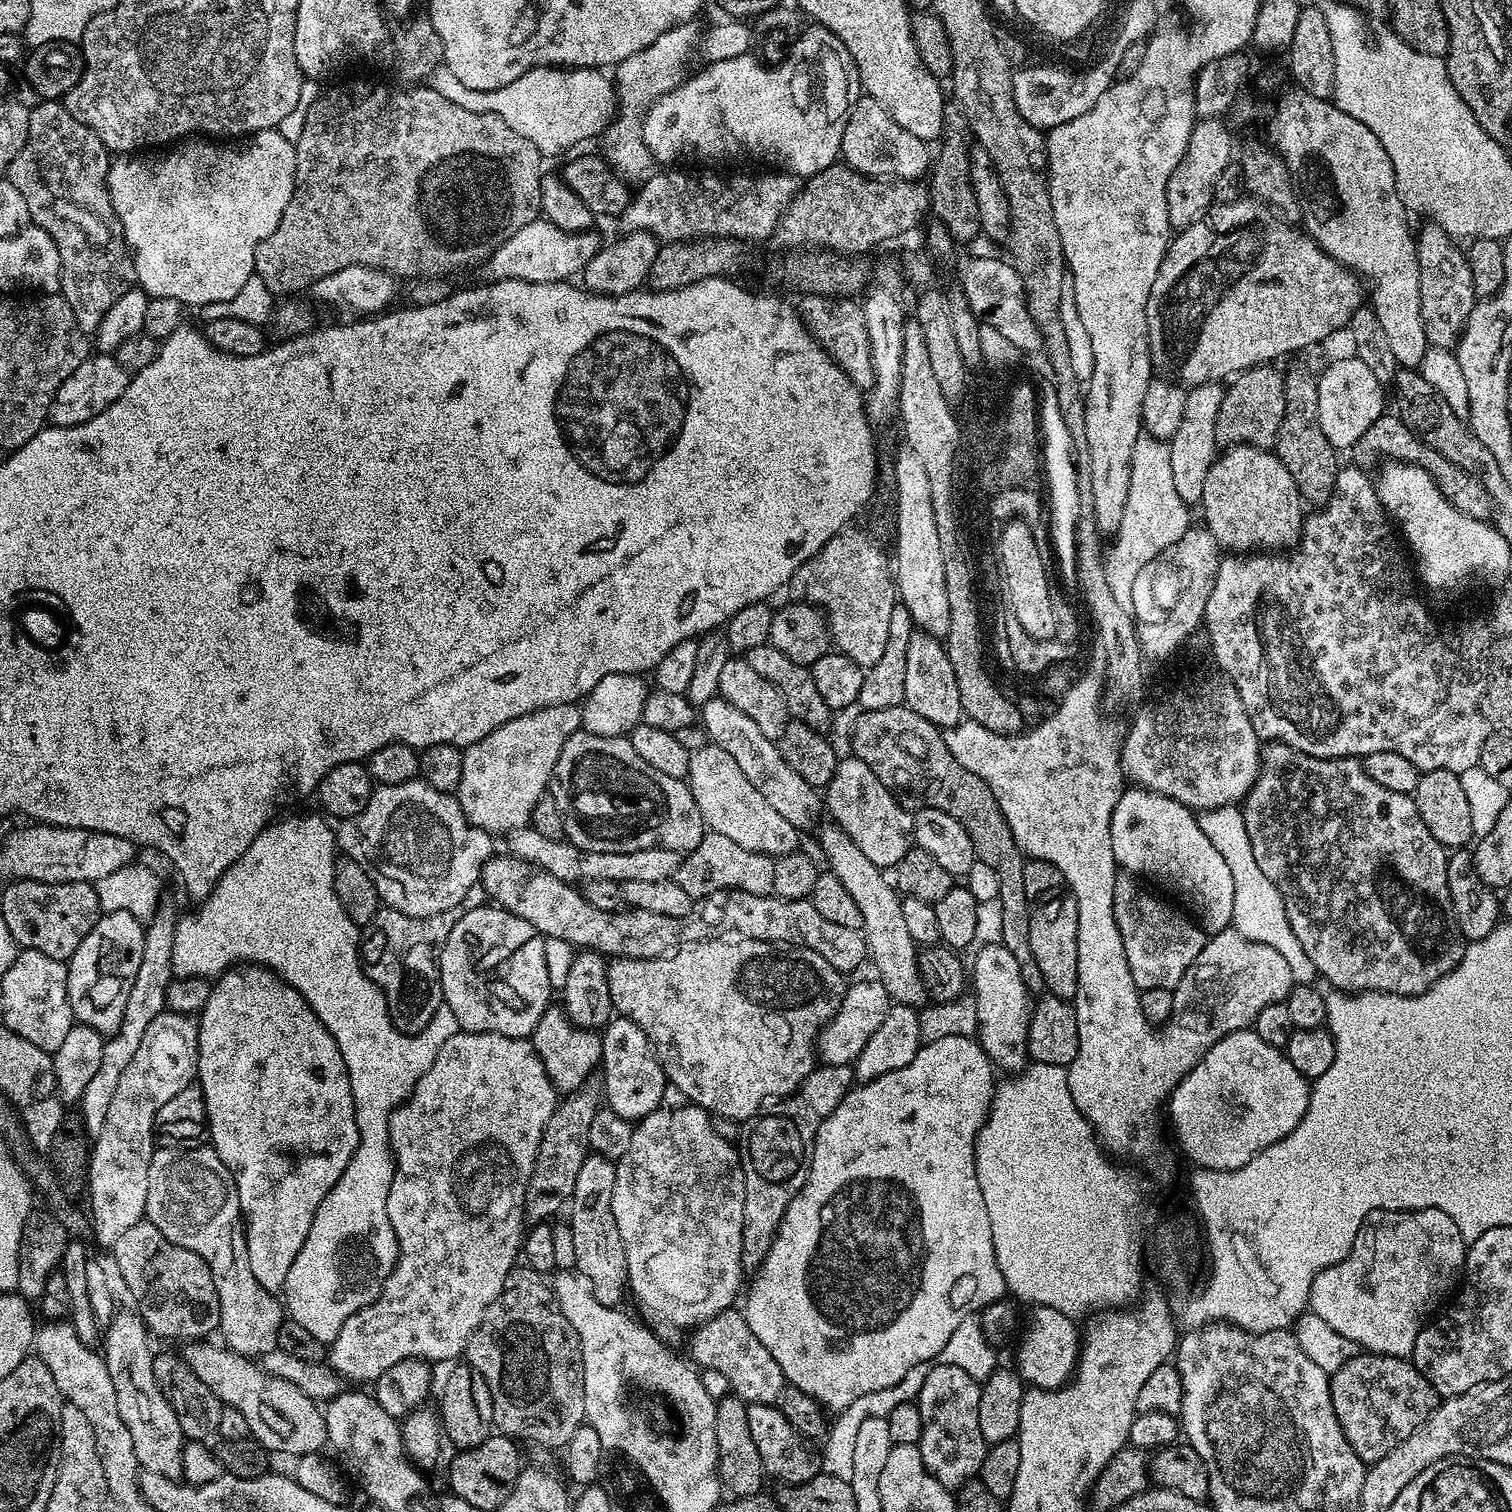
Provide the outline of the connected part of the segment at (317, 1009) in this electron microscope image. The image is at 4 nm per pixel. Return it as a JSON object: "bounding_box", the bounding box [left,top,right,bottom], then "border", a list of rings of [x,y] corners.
{"bounding_box":[172,815,461,1346],"border":[[[320,815],[321,817],[287,816],[277,819],[269,824],[267,828],[263,828],[261,832],[256,833],[254,842],[250,842],[246,854],[242,854],[242,858],[238,858],[238,862],[234,862],[234,866],[230,866],[226,870],[226,874],[222,874],[222,878],[216,882],[212,893],[197,907],[200,909],[197,912],[190,913],[189,916],[181,915],[177,919],[176,929],[174,930],[175,945],[172,947],[172,967],[177,977],[203,976],[205,978],[215,978],[221,972],[227,972],[229,968],[239,965],[241,962],[271,968],[287,984],[297,988],[302,994],[302,998],[306,998],[306,1002],[312,1007],[314,1014],[322,1022],[322,1026],[326,1026],[330,1030],[334,1042],[338,1042],[338,1050],[342,1050],[342,1058],[346,1062],[346,1070],[350,1078],[350,1090],[354,1098],[354,1110],[356,1111],[358,1138],[360,1141],[346,1166],[346,1170],[342,1170],[342,1176],[338,1178],[338,1182],[334,1182],[330,1194],[326,1194],[326,1198],[320,1200],[318,1210],[314,1214],[314,1222],[310,1222],[310,1234],[306,1234],[306,1242],[302,1242],[302,1250],[298,1250],[298,1258],[294,1258],[294,1262],[286,1274],[286,1282],[282,1289],[282,1304],[287,1315],[294,1322],[298,1322],[298,1326],[304,1327],[314,1339],[328,1346],[331,1345],[332,1339],[338,1334],[342,1322],[346,1322],[346,1318],[350,1318],[350,1314],[362,1310],[367,1304],[372,1304],[378,1298],[380,1288],[386,1282],[386,1278],[392,1273],[392,1268],[396,1264],[396,1235],[390,1226],[390,1218],[386,1214],[386,1194],[390,1194],[390,1182],[395,1168],[392,1149],[388,1147],[388,1118],[393,1110],[414,1090],[418,1078],[422,1078],[422,1074],[426,1074],[426,1070],[430,1070],[430,1066],[434,1066],[434,1058],[438,1058],[438,1050],[442,1050],[446,1038],[450,1038],[461,1029],[458,1026],[458,1018],[454,1018],[454,1010],[450,1010],[447,1006],[441,1006],[434,1014],[434,1018],[430,1018],[428,1025],[420,1032],[409,1034],[400,1032],[394,1027],[382,990],[377,984],[370,982],[370,978],[364,973],[364,965],[360,963],[361,929],[348,917],[346,910],[342,910],[342,902],[338,902],[338,894],[334,894],[334,865],[336,864],[338,849],[333,825],[328,825],[327,822],[329,823],[329,821],[323,815]]]}

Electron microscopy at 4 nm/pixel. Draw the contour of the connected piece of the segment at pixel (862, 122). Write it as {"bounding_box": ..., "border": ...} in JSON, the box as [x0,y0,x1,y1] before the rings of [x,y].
{"bounding_box":[840,94,934,181],"border":[[[864,94],[853,106],[846,130],[842,130],[840,156],[847,167],[873,180],[919,181],[929,175],[933,166],[934,156],[932,152],[928,153],[928,148],[922,138],[910,134],[910,130],[902,130],[882,102]]]}

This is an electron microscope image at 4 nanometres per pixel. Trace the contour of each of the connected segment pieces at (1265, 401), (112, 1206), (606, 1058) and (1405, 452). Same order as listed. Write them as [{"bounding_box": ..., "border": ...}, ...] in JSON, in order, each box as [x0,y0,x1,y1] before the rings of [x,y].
[{"bounding_box":[1214,364,1285,449],"border":[[[1258,364],[1255,368],[1246,369],[1225,387],[1222,406],[1218,410],[1218,426],[1214,426],[1217,445],[1221,449],[1234,448],[1238,444],[1271,449],[1276,442],[1278,426],[1282,426],[1282,414],[1285,410],[1284,377],[1281,369],[1276,369],[1272,364]]]},{"bounding_box":[86,1012,199,1246],"border":[[[160,1012],[158,1018],[146,1026],[138,1051],[122,1073],[118,1090],[114,1090],[102,1130],[90,1148],[86,1185],[86,1200],[92,1203],[90,1232],[104,1246],[118,1242],[130,1226],[145,1219],[146,1182],[150,1178],[156,1115],[178,1090],[196,1080],[199,1033],[197,1021],[191,1015]]]},{"bounding_box":[600,1014,665,1122],"border":[[[616,1014],[604,1025],[600,1032],[600,1041],[602,1042],[600,1068],[602,1073],[604,1072],[603,1099],[607,1107],[612,1108],[614,1114],[618,1114],[623,1120],[639,1122],[642,1117],[649,1116],[665,1103],[664,1071],[655,1050],[652,1049],[650,1038],[646,1038],[638,1022],[630,1022],[630,1018]]]},{"bounding_box":[1350,414,1494,522],"border":[[[1385,414],[1377,418],[1370,426],[1370,430],[1366,430],[1366,434],[1362,434],[1362,438],[1358,438],[1358,442],[1352,445],[1350,455],[1352,455],[1351,463],[1365,470],[1372,470],[1372,467],[1375,469],[1381,462],[1419,464],[1426,470],[1426,474],[1430,474],[1434,478],[1434,482],[1442,490],[1444,497],[1459,512],[1475,520],[1488,522],[1493,519],[1491,516],[1494,505],[1479,476],[1469,472],[1466,468],[1459,468],[1457,464],[1450,462],[1450,458],[1442,458],[1442,454],[1438,454],[1438,450],[1426,447],[1404,425],[1404,421],[1399,415],[1396,417]]]}]

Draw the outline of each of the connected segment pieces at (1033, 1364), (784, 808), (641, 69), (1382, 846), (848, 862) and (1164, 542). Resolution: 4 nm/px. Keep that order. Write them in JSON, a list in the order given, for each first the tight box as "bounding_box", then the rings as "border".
[{"bounding_box":[1014,1305,1082,1389],"border":[[[1031,1305],[1023,1317],[1020,1330],[1020,1346],[1014,1361],[1017,1372],[1027,1385],[1036,1388],[1056,1389],[1064,1387],[1076,1371],[1082,1351],[1082,1336],[1071,1317],[1050,1306]]]},{"bounding_box":[698,695,818,830],"border":[[[719,695],[703,704],[698,712],[698,720],[708,733],[709,741],[722,746],[722,750],[726,750],[726,754],[738,762],[738,770],[750,778],[750,786],[754,786],[754,790],[758,790],[758,794],[762,794],[762,798],[766,798],[766,802],[770,802],[770,806],[774,806],[774,810],[778,810],[786,822],[793,824],[797,830],[804,830],[816,812],[818,792],[808,785],[806,778],[786,766],[786,758],[782,758],[776,749],[776,741],[766,738],[766,734],[758,730],[758,725],[747,714],[742,714],[738,706],[730,706],[730,702]]]},{"bounding_box":[602,22,702,178],"border":[[[696,22],[676,24],[670,30],[663,32],[650,46],[646,46],[638,54],[630,54],[630,58],[615,65],[614,91],[618,115],[603,133],[602,156],[621,177],[633,178],[632,176],[640,175],[643,177],[653,167],[654,161],[650,150],[640,138],[640,125],[652,103],[660,96],[674,91],[689,75],[688,63],[691,62],[692,56],[694,60],[701,35],[702,28],[699,28]]]},{"bounding_box":[1242,742,1466,996],"border":[[[1268,742],[1260,753],[1260,773],[1254,786],[1242,801],[1242,811],[1246,822],[1246,832],[1250,834],[1250,846],[1254,849],[1254,859],[1258,866],[1274,886],[1282,894],[1282,902],[1286,906],[1286,918],[1290,918],[1290,930],[1298,938],[1298,946],[1306,950],[1310,962],[1314,962],[1317,973],[1329,980],[1333,989],[1341,992],[1389,992],[1399,996],[1417,996],[1422,994],[1438,978],[1450,974],[1460,964],[1466,947],[1466,941],[1460,935],[1460,927],[1454,914],[1454,906],[1450,902],[1450,886],[1446,882],[1449,849],[1426,830],[1426,822],[1422,822],[1422,814],[1418,814],[1415,799],[1409,794],[1398,794],[1398,790],[1386,790],[1386,786],[1378,786],[1370,774],[1364,772],[1364,765],[1359,759],[1350,756],[1311,756],[1302,750],[1294,750],[1294,746],[1279,742]]]},{"bounding_box":[820,822,925,1006],"border":[[[834,822],[820,832],[820,848],[828,859],[827,871],[833,872],[854,897],[858,911],[862,914],[862,935],[864,947],[870,957],[870,964],[876,967],[875,975],[886,986],[889,1001],[898,1004],[920,1006],[925,1003],[924,980],[920,977],[918,945],[910,938],[904,915],[902,914],[902,896],[890,883],[885,873]]]},{"bounding_box":[1104,434,1190,609],"border":[[[1142,434],[1138,442],[1134,442],[1134,454],[1130,466],[1130,490],[1126,494],[1126,508],[1122,510],[1122,522],[1114,534],[1116,540],[1112,549],[1104,557],[1106,583],[1114,593],[1118,606],[1126,609],[1132,607],[1134,582],[1146,566],[1146,562],[1156,559],[1166,546],[1178,542],[1182,534],[1190,527],[1188,521],[1189,505],[1178,498],[1178,490],[1174,487],[1174,474],[1170,470],[1170,450],[1167,443],[1156,437]]]}]

